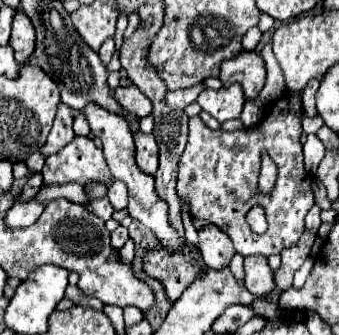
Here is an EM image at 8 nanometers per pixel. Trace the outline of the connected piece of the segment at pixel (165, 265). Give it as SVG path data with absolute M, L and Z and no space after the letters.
M162 243L144 253L142 269L148 277L154 277L164 285L170 303L174 303L182 291L200 277L198 265L192 263L188 255L184 257L184 251L168 251Z

